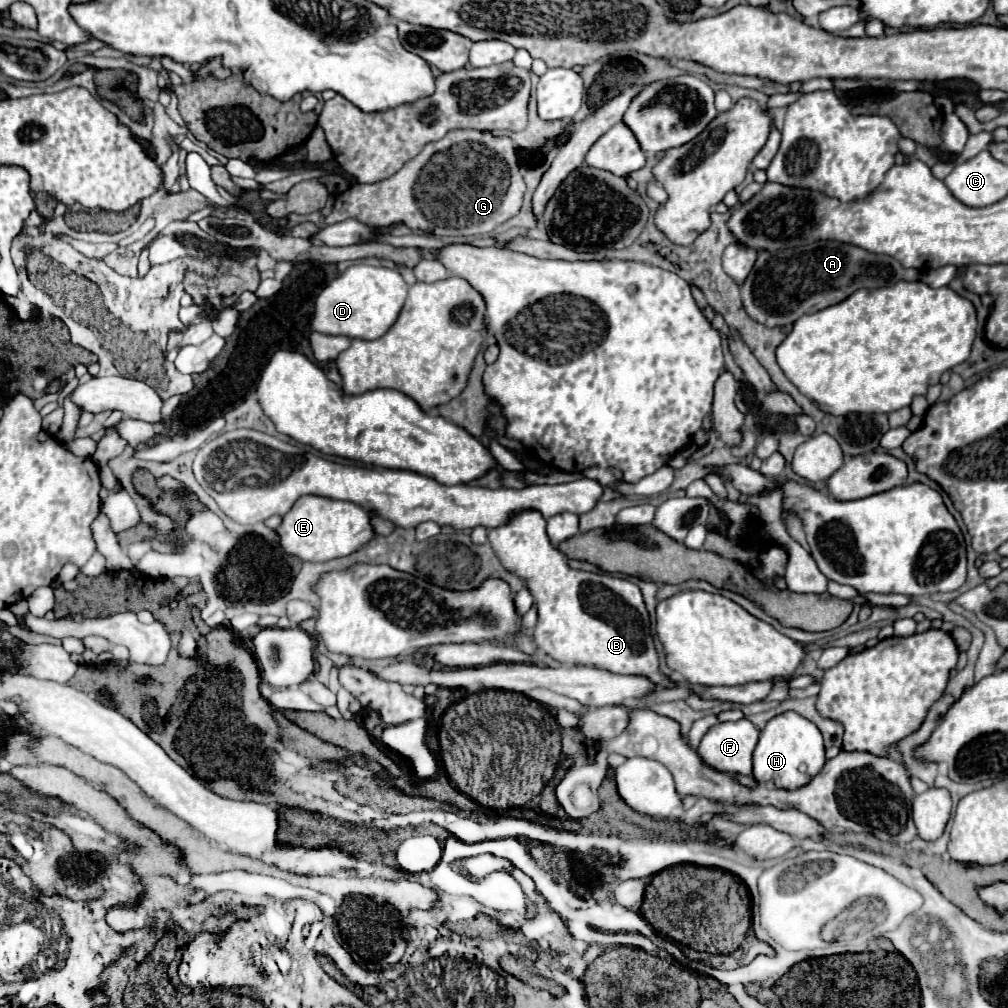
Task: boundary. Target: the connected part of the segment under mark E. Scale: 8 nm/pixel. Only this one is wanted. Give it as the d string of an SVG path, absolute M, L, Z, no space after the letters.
M304 495L298 499L298 503L294 503L294 507L282 517L282 525L276 529L276 533L280 535L280 545L286 553L310 563L322 563L352 555L376 535L366 509L350 501L322 499L316 495Z

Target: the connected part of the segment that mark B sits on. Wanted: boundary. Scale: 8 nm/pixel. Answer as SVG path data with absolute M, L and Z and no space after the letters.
M526 509L508 523L488 529L494 555L506 571L520 577L536 601L536 645L558 663L592 665L620 675L650 675L668 679L658 671L658 655L650 635L650 619L638 585L606 573L572 569L546 535L546 519L536 509Z

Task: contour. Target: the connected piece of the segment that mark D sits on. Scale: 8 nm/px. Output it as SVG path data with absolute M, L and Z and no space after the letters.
M350 265L344 273L332 279L314 301L312 315L312 331L322 335L344 335L348 339L378 339L382 337L398 319L404 301L406 301L408 285L396 269L374 267L374 265Z

